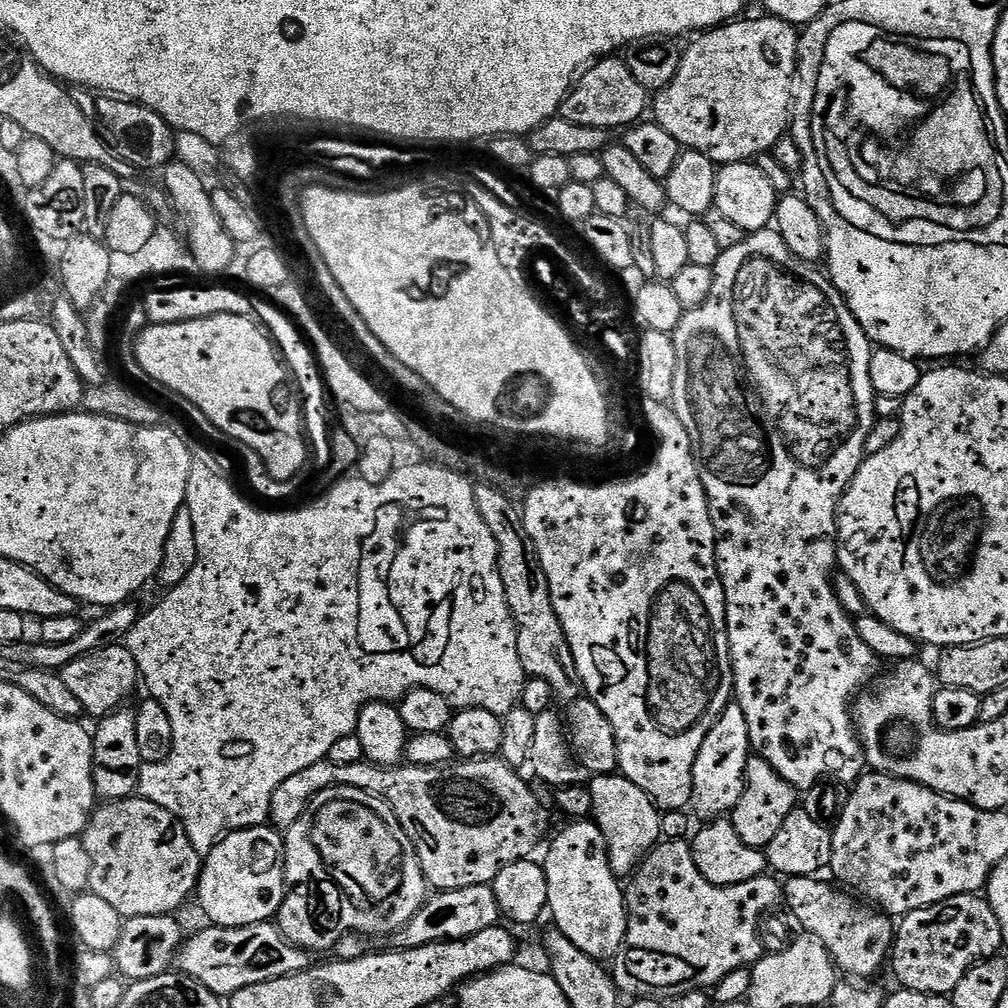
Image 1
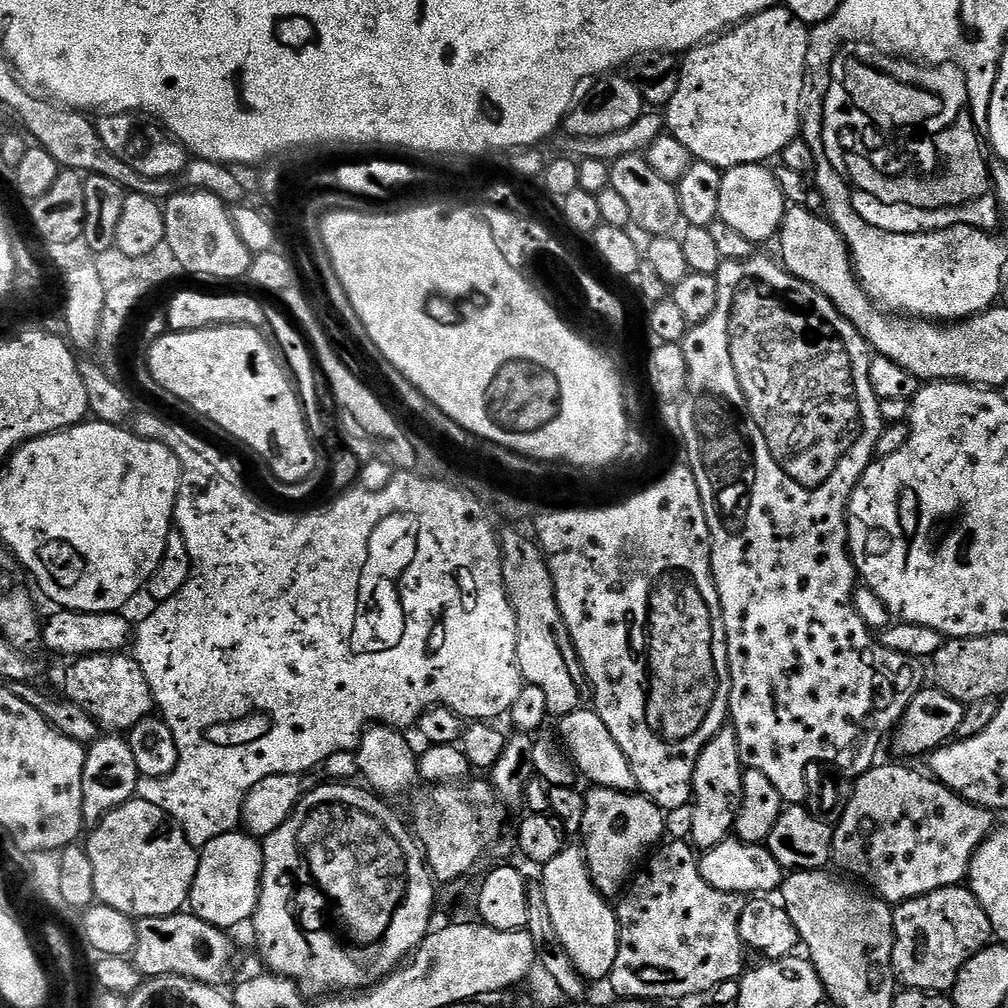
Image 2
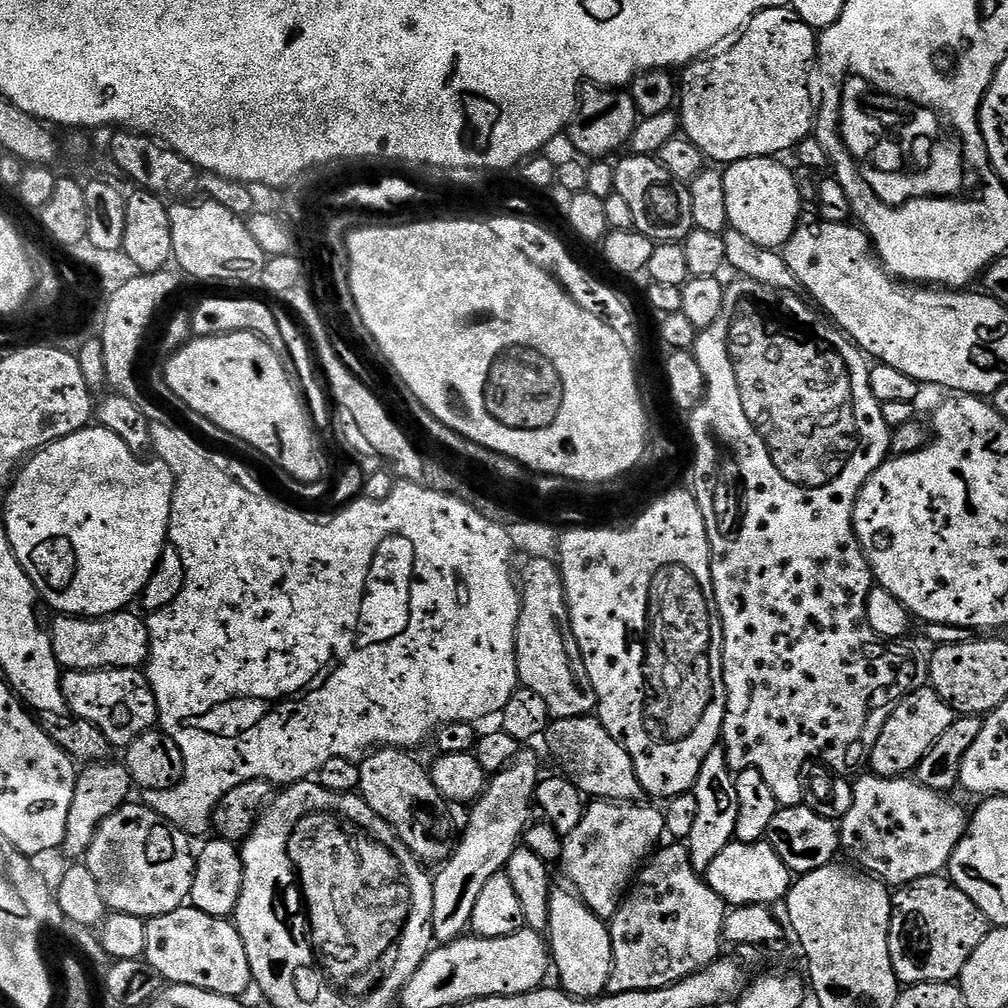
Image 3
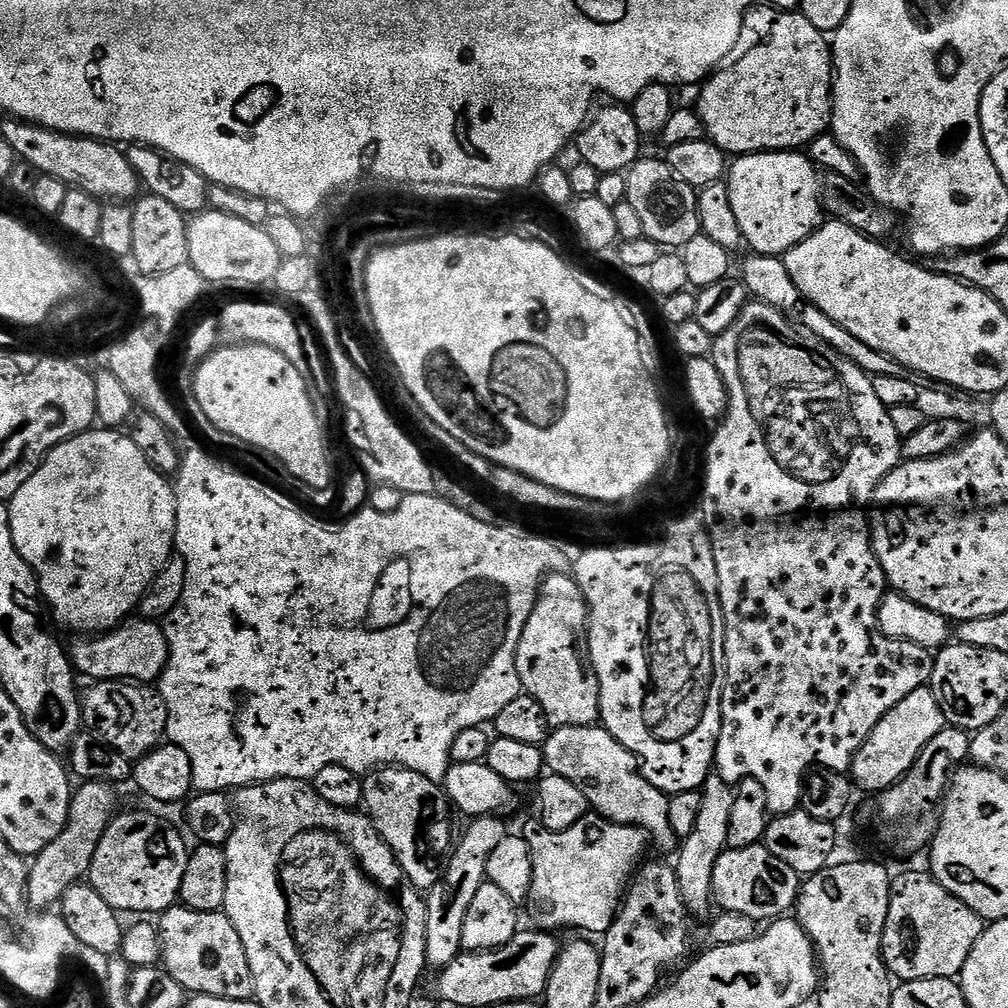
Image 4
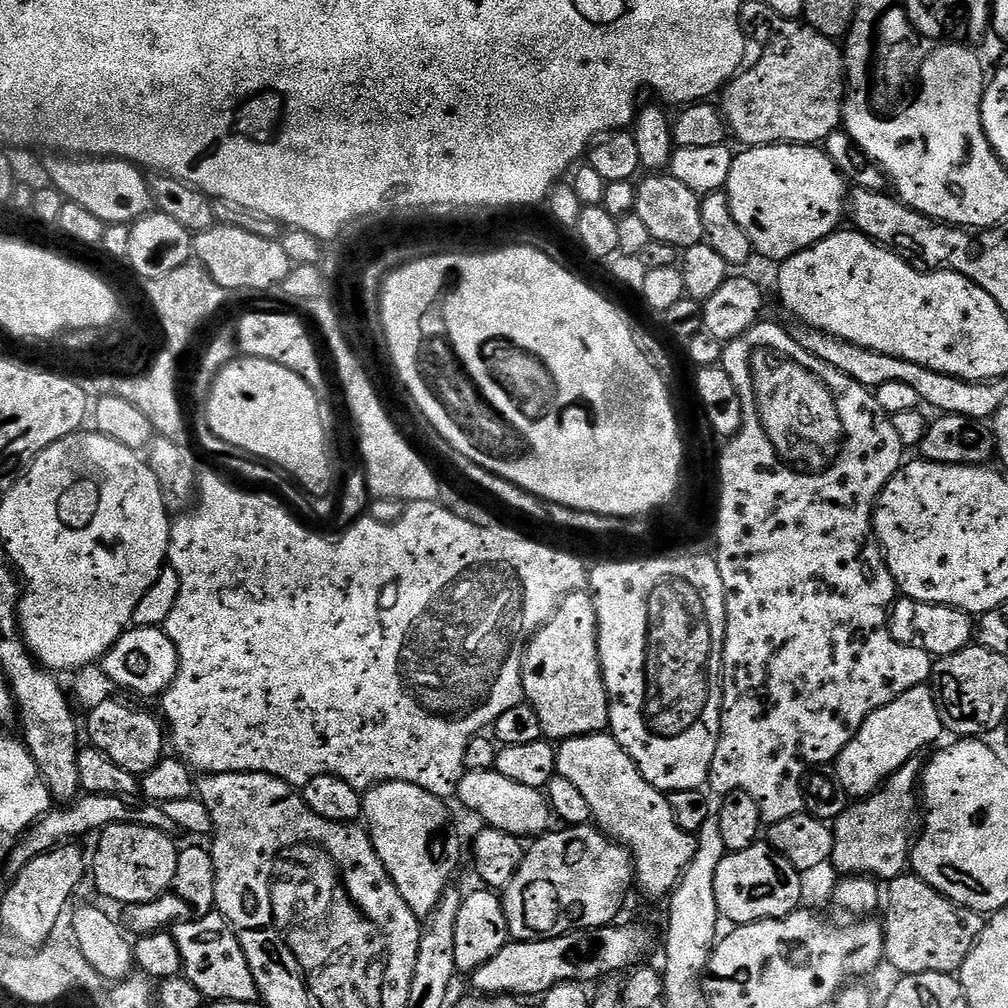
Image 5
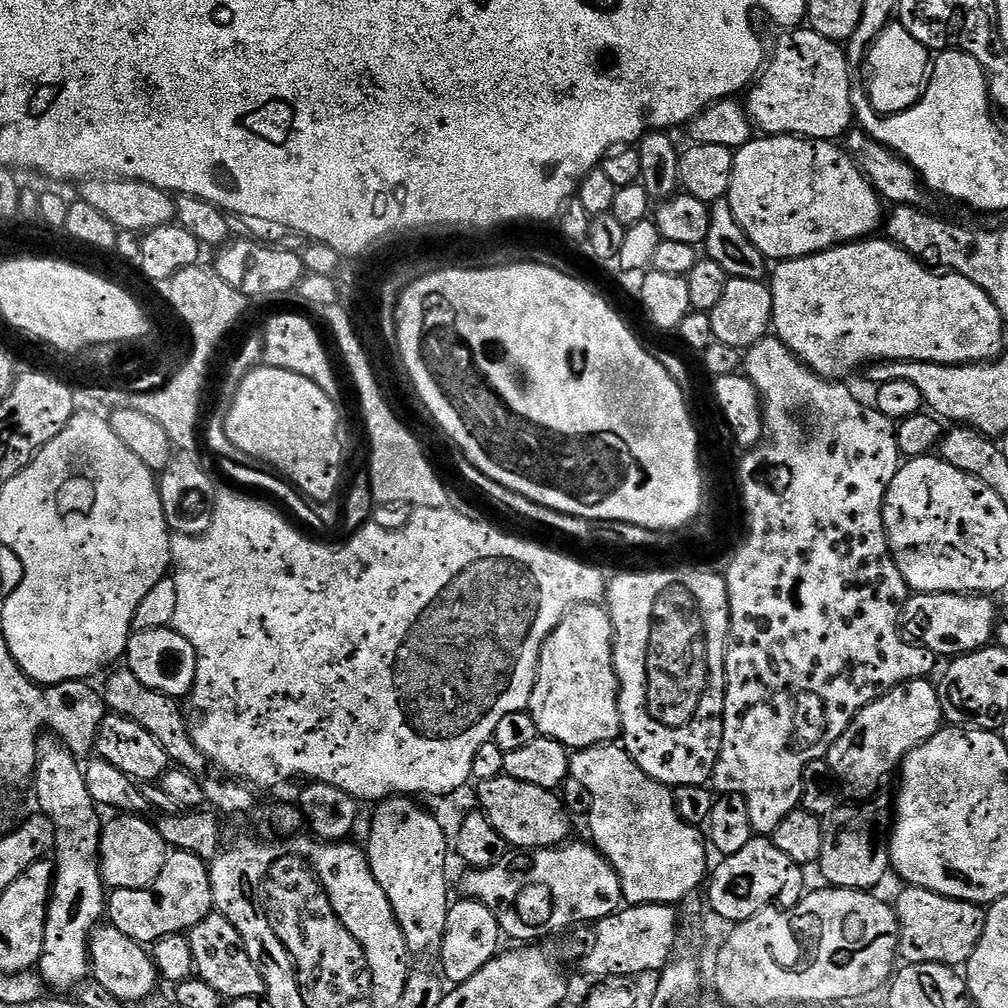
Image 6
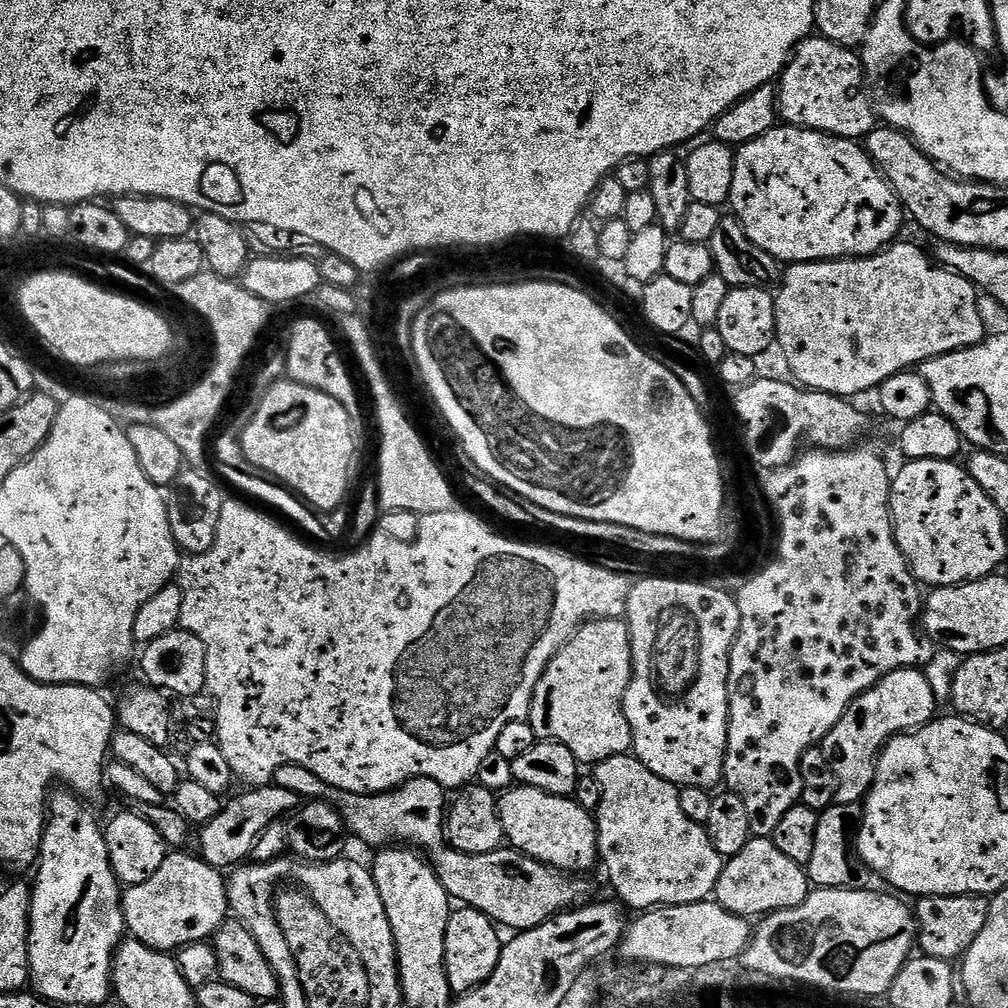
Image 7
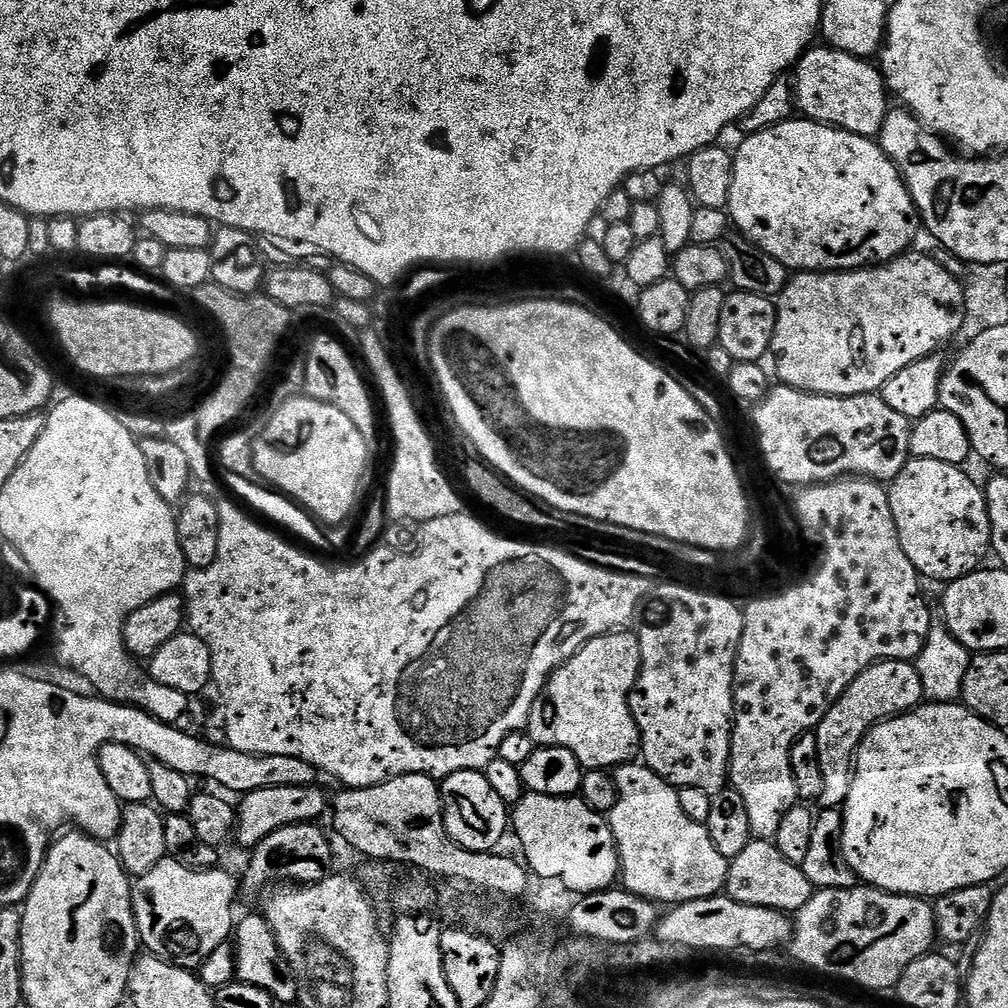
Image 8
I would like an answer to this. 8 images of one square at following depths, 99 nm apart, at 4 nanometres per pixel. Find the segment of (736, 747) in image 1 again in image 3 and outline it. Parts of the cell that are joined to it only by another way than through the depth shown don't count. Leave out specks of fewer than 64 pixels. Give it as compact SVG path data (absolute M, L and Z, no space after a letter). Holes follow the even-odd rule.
M717 746L713 748L710 754L706 754L706 758L702 762L702 770L698 770L694 795L698 802L698 818L694 818L694 830L690 830L686 847L688 849L688 860L692 864L692 869L695 872L704 874L707 873L710 862L714 862L714 858L718 858L718 854L722 854L722 850L726 850L726 846L733 843L736 834L736 823L738 822L736 777L731 766L728 764L723 747Z

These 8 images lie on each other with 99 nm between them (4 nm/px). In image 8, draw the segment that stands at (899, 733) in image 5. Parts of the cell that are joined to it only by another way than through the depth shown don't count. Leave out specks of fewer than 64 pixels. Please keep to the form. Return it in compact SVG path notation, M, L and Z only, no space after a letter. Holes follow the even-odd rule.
M879 660L872 664L834 702L834 706L814 729L818 738L818 762L822 766L821 809L840 808L850 794L856 752L871 728L882 720L891 720L925 703L922 678L918 678L915 663L910 660Z

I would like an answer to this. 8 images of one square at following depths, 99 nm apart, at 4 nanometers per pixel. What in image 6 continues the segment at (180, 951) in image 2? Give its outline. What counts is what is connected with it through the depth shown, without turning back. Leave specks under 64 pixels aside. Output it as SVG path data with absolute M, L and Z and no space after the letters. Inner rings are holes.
M215 910L209 912L206 918L202 918L202 922L198 922L198 926L194 926L192 931L187 933L187 937L190 950L194 950L196 976L212 986L225 1001L263 997L267 993L266 982L244 948L238 930L234 930L234 926L222 913Z

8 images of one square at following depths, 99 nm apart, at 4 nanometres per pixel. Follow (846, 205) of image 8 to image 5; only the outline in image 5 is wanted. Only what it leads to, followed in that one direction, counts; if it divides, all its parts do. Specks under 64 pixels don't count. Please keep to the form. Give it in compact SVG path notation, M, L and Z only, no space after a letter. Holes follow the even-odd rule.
M762 144L737 151L728 179L728 201L734 222L746 230L753 249L775 262L788 260L794 254L825 240L841 227L840 219L846 216L846 201L850 188L844 175L830 162L823 147L811 144Z

